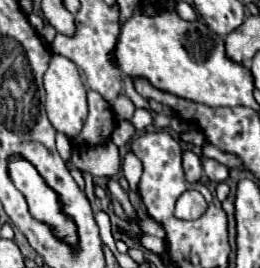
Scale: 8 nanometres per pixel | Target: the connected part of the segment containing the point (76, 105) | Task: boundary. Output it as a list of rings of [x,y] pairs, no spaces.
[[[55,53],[51,57],[51,63],[45,73],[43,83],[45,83],[45,93],[47,93],[45,107],[47,107],[49,121],[53,123],[53,127],[57,131],[65,133],[67,137],[75,137],[75,133],[79,133],[79,129],[83,127],[83,123],[87,119],[87,89],[83,85],[79,67],[73,61],[69,61],[67,57]]]

